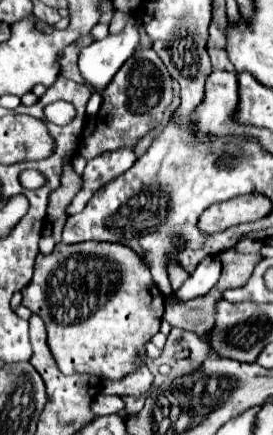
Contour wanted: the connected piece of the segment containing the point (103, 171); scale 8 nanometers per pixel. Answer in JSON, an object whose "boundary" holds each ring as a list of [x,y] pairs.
{"boundary":[[[124,147],[124,149],[118,149],[118,151],[106,151],[102,153],[100,157],[88,161],[86,169],[84,169],[84,185],[82,189],[76,193],[74,201],[70,203],[70,207],[66,209],[68,215],[72,213],[80,213],[82,207],[86,205],[86,201],[102,187],[106,185],[108,181],[112,181],[114,177],[122,175],[124,171],[128,171],[134,161],[136,161],[136,151],[134,147]]]}

